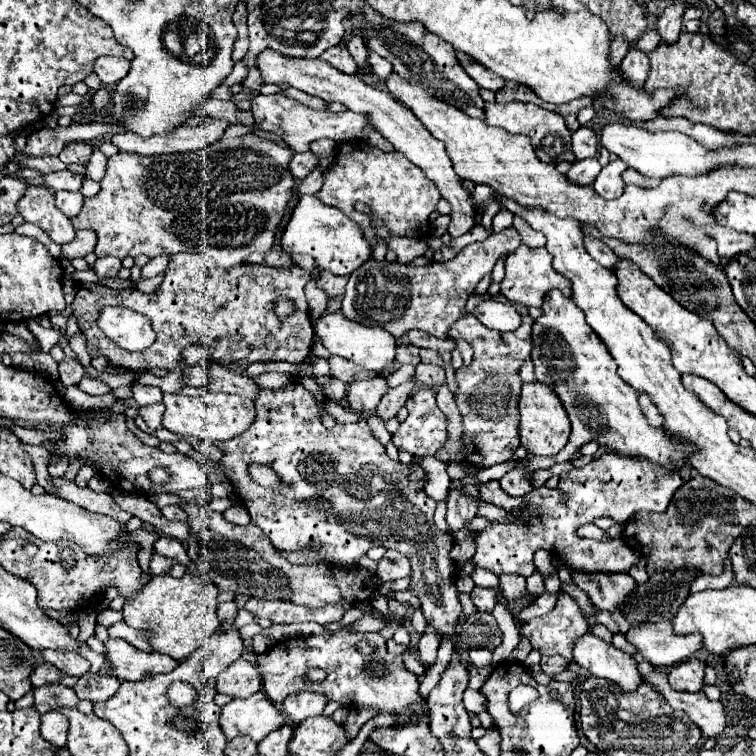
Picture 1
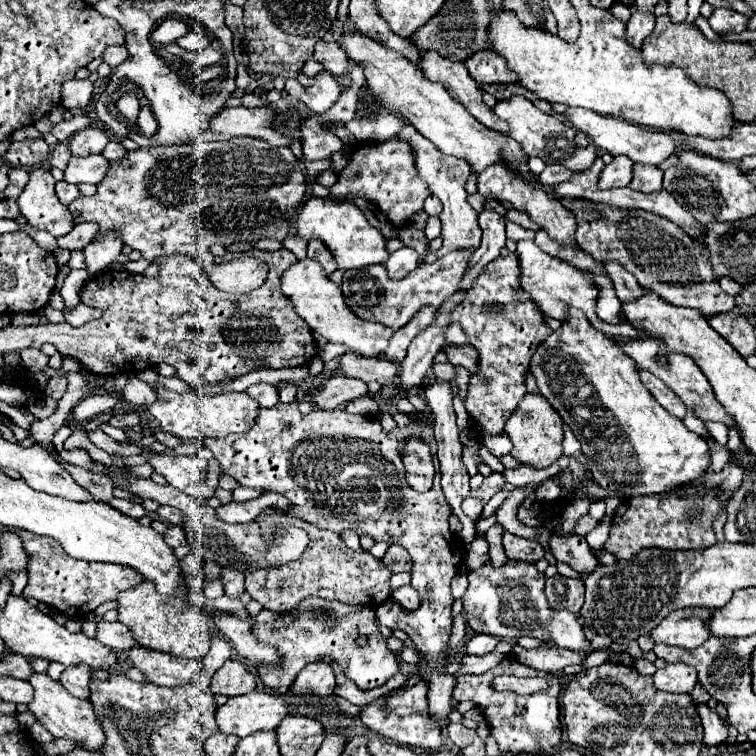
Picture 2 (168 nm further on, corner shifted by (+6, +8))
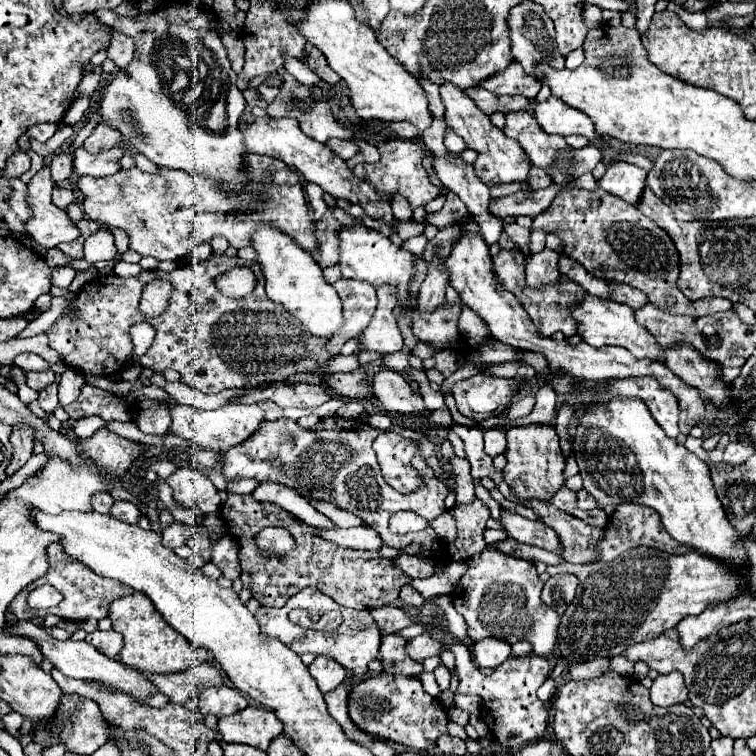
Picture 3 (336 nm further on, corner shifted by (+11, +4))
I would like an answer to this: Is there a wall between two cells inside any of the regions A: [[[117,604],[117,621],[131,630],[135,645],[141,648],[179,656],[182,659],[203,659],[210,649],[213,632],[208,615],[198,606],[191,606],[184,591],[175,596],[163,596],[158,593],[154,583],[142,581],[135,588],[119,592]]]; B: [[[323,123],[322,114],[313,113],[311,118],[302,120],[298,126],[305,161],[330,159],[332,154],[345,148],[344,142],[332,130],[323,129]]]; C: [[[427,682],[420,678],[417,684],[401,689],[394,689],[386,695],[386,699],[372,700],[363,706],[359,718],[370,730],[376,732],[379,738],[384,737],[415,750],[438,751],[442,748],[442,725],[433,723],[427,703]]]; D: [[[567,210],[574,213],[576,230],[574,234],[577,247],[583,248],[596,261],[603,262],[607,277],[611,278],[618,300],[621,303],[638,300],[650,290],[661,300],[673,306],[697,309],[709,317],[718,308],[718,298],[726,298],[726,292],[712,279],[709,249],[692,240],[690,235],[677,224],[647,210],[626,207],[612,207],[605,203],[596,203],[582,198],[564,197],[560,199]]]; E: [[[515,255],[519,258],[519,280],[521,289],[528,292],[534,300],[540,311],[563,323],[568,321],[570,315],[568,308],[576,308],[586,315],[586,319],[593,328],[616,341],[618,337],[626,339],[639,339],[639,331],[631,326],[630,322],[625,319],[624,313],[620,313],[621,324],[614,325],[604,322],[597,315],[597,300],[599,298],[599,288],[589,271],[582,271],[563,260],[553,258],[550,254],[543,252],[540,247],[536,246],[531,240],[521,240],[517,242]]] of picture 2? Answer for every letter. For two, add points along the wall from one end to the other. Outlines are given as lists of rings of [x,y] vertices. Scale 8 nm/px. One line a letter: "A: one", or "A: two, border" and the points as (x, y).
A: one
B: one
C: one
D: two, border (603, 262), (605, 260), (617, 261), (634, 276), (636, 282), (646, 291)
E: one

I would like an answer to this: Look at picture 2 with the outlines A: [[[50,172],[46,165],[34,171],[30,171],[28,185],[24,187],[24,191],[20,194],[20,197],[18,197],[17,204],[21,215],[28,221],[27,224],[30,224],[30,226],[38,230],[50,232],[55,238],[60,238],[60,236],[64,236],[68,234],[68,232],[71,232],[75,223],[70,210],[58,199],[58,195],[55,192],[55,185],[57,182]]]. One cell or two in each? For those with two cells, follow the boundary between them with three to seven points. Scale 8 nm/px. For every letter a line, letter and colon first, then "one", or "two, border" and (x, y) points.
A: one

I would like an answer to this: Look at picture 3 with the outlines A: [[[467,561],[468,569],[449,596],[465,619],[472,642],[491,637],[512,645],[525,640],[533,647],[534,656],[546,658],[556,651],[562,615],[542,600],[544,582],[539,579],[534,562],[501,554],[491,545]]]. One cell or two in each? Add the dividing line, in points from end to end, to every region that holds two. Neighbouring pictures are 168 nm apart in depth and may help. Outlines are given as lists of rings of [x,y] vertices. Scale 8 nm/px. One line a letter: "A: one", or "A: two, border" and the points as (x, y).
A: one

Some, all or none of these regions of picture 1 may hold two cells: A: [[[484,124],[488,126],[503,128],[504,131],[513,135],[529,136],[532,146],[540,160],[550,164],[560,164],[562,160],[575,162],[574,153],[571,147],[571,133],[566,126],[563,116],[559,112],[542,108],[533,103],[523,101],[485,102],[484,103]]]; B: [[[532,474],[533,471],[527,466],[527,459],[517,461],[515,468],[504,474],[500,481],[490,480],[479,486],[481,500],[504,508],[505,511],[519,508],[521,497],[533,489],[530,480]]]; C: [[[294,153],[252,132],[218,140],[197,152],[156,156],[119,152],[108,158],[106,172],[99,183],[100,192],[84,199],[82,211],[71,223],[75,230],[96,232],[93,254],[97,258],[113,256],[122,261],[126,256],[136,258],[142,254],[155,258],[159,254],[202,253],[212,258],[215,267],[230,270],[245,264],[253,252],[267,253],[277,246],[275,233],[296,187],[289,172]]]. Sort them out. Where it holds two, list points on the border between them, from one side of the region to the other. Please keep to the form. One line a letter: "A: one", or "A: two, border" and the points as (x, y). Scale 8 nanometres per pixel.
A: one
B: two, border (499, 481), (498, 483), (504, 491), (512, 496), (520, 497)
C: one

